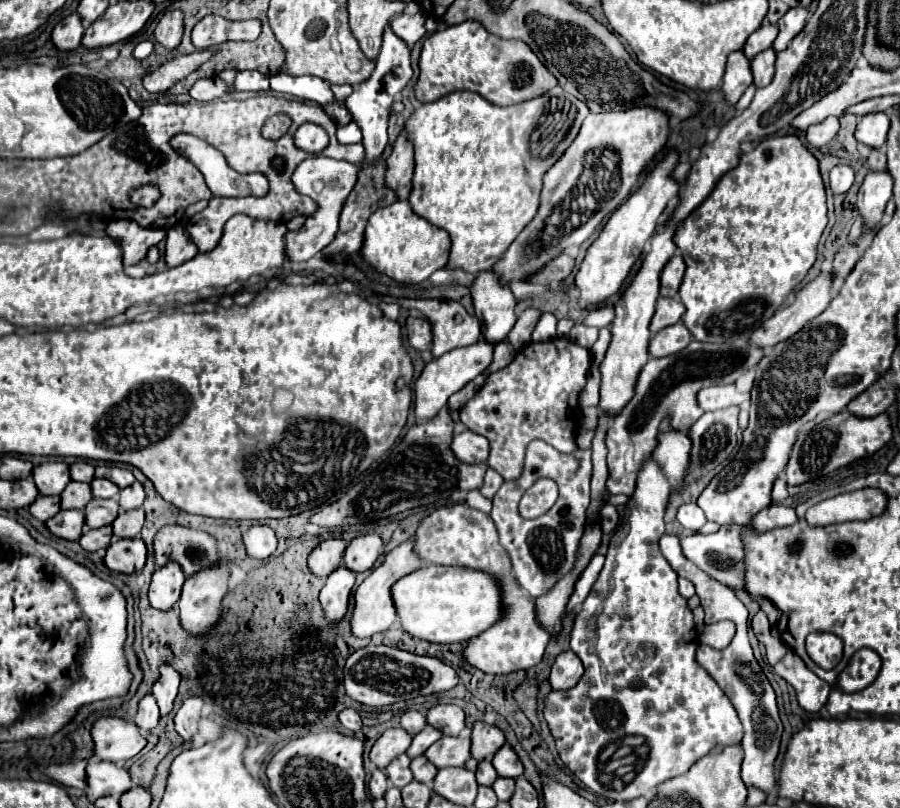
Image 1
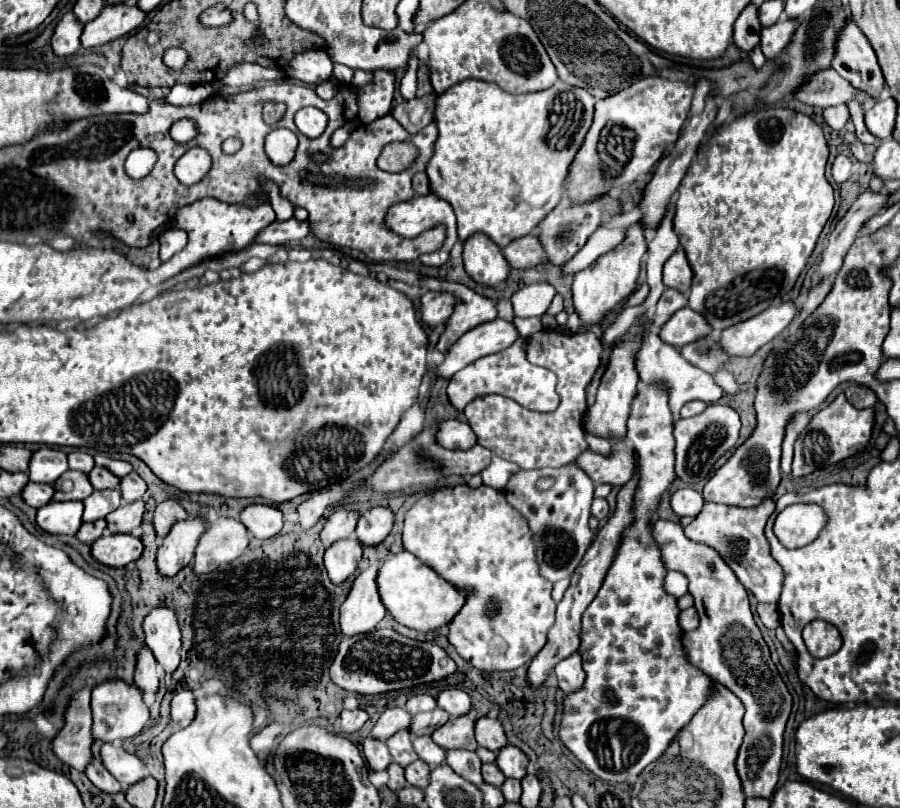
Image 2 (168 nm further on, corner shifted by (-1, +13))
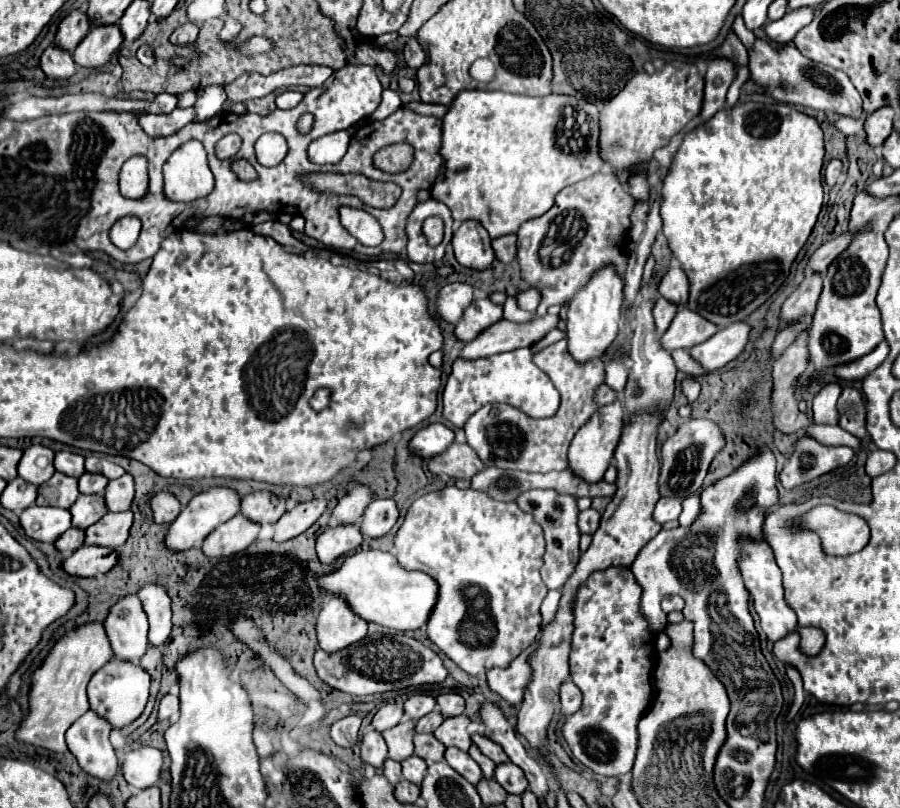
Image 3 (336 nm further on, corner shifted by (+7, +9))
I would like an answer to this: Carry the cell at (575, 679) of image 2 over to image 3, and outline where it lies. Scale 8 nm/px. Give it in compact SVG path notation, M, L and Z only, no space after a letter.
M567 680L563 686L561 686L561 712L565 716L571 716L579 710L581 706L581 700L583 700L583 694L581 690L571 682Z

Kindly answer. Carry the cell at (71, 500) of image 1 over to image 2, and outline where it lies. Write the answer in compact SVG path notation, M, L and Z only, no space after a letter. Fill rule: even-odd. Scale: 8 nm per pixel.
M67 470L57 482L55 482L55 496L53 500L85 500L93 492L93 486L83 472ZM71 480L71 490L63 490L63 482Z

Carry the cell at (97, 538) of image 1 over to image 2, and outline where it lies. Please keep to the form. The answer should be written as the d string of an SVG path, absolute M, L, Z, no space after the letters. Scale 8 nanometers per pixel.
M95 520L95 522L89 522L89 524L83 524L77 532L77 538L81 542L87 542L87 544L93 544L107 528L107 520Z

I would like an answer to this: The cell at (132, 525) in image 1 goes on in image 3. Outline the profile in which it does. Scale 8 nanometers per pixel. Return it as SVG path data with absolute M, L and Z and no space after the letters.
M109 512L99 522L85 530L85 544L91 546L107 546L117 550L129 536L129 528L133 524L133 512Z

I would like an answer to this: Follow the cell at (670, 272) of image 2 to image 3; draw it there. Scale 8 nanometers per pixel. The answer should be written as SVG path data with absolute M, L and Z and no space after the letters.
M673 264L669 268L669 272L663 276L661 286L659 286L659 294L667 300L671 300L677 306L685 306L689 300L689 280L685 276L685 272Z

